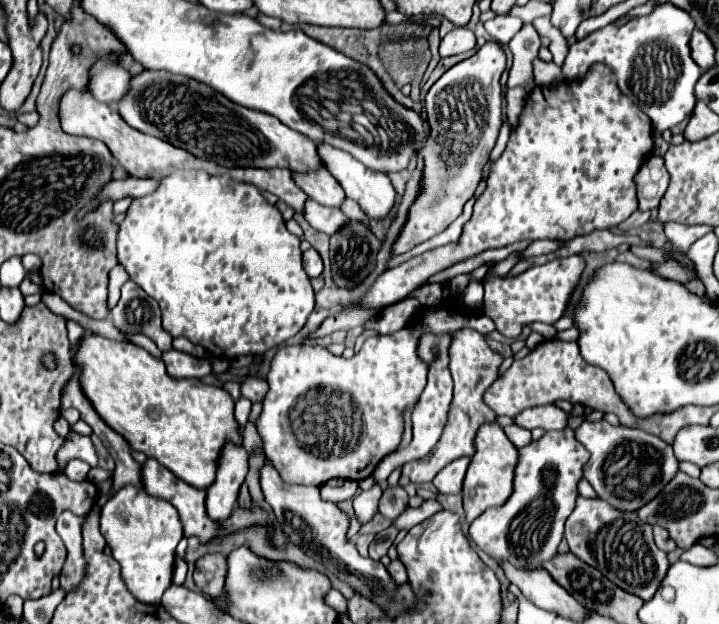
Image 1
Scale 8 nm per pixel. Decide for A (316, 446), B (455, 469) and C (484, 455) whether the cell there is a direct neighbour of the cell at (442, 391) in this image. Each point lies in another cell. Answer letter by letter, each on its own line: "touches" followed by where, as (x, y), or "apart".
A: touches (421, 339)
B: apart
C: apart

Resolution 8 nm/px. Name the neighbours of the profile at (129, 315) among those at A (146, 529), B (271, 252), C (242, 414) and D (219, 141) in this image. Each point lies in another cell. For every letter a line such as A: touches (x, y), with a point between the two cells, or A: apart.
A: apart
B: touches (158, 305)
C: apart
D: apart

